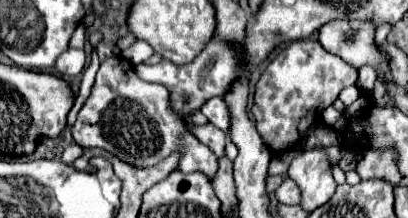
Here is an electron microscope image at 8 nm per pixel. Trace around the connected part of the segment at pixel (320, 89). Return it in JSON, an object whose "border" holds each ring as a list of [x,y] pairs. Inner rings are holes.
{"border":[[[294,41],[290,43],[290,47],[282,49],[258,79],[252,107],[256,129],[268,149],[272,153],[278,153],[282,147],[290,147],[302,141],[308,127],[314,125],[320,113],[338,99],[344,87],[354,85],[356,77],[358,71],[354,71],[332,53],[324,51],[318,41]],[[296,131],[300,135],[296,135]]]}

